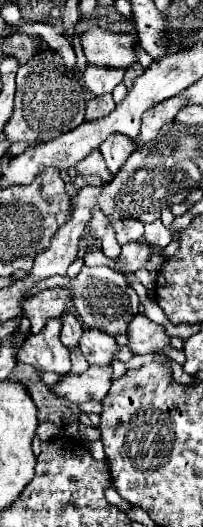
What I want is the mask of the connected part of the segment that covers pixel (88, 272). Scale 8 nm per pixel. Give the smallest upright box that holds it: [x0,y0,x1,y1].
[26,265,138,337]

